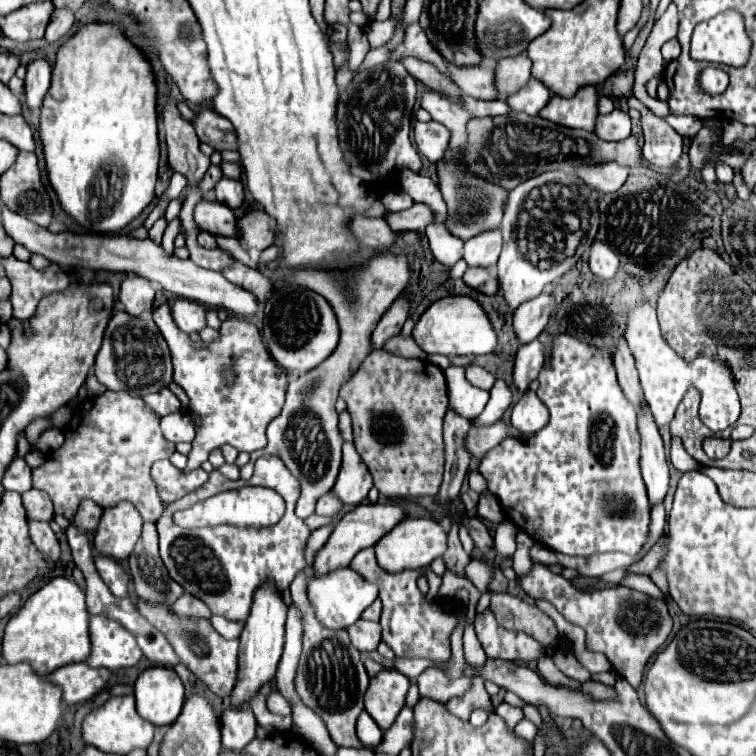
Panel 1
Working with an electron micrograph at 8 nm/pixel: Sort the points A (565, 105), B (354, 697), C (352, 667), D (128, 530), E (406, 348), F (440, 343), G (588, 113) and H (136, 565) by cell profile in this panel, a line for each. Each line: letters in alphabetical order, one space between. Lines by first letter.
A G
B C
D
E
F
H

